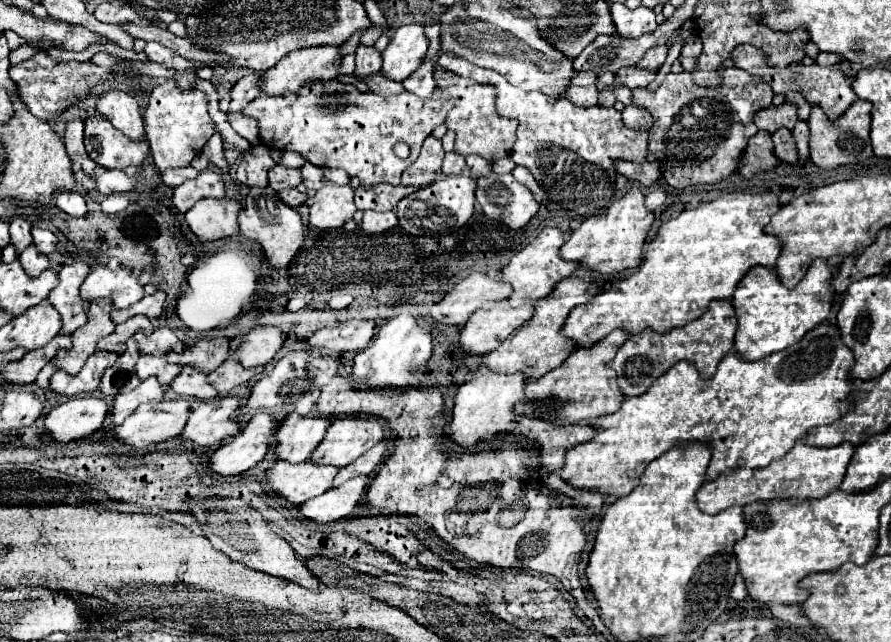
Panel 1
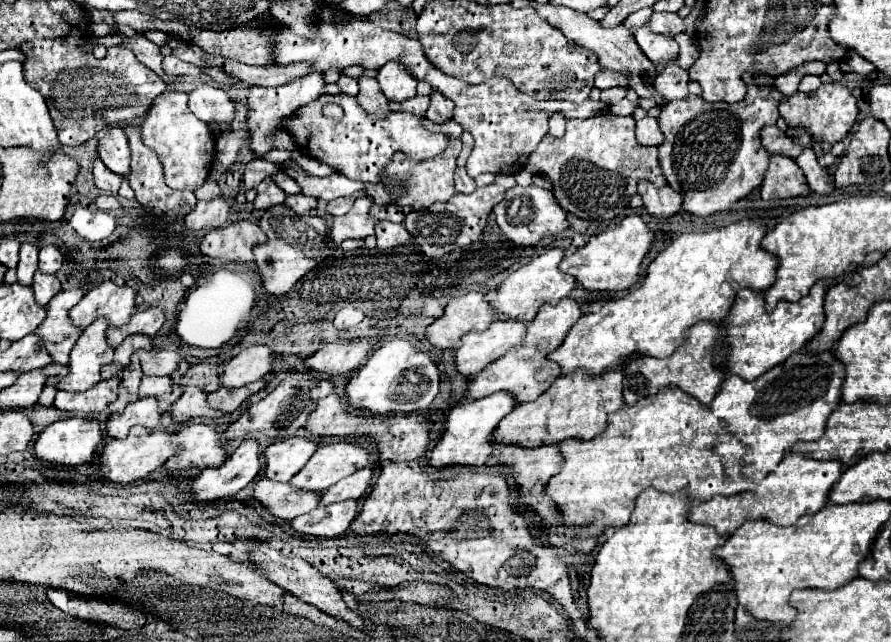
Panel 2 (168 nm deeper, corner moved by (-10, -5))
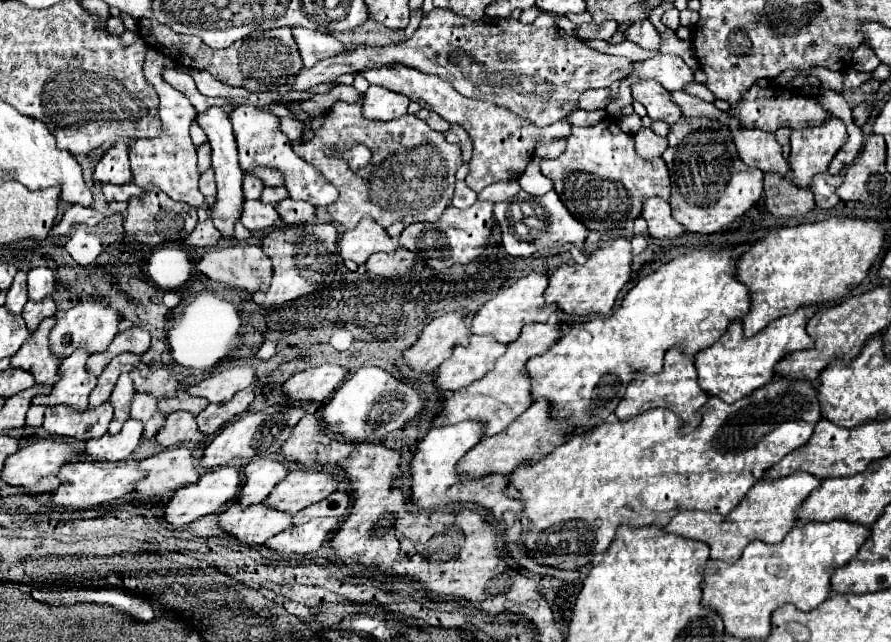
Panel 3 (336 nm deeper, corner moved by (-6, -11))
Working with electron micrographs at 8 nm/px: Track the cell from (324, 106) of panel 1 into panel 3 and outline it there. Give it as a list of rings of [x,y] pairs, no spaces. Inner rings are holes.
[[[359,144],[359,146],[351,148],[351,150],[341,152],[341,156],[349,162],[351,168],[359,170],[359,168],[363,168],[363,166],[369,164],[369,160],[371,160],[371,150],[369,150],[369,148],[363,148],[363,144]]]

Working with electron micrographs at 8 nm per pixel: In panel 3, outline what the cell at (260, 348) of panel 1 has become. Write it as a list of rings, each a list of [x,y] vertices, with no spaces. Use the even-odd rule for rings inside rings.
[[[229,366],[211,378],[189,386],[187,394],[189,396],[201,396],[209,400],[211,404],[223,404],[229,402],[237,392],[253,386],[255,382],[255,372],[247,366]]]

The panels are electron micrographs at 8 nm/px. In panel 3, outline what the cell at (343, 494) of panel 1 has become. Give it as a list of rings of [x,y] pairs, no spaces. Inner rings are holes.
[[[315,518],[303,526],[291,526],[281,534],[273,536],[265,542],[265,546],[273,552],[281,554],[311,554],[321,548],[329,532],[337,528],[337,518]]]

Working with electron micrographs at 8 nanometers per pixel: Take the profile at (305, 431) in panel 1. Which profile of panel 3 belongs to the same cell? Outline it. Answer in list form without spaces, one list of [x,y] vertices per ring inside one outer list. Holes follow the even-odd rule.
[[[251,458],[243,466],[245,480],[241,484],[237,504],[241,508],[261,504],[271,492],[271,488],[275,488],[275,484],[279,484],[279,480],[283,480],[283,476],[287,474],[289,474],[287,462],[275,462],[269,458]]]

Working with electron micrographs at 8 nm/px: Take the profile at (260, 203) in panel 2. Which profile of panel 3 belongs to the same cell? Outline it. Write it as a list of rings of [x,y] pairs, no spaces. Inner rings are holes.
[[[247,200],[245,212],[241,218],[241,224],[247,230],[267,230],[275,228],[279,222],[279,214],[275,212],[275,206],[263,204],[261,200]]]

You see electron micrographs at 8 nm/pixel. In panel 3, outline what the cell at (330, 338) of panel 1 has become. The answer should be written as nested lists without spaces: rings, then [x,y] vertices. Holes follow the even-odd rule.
[[[323,364],[291,376],[283,384],[283,394],[295,402],[323,402],[343,382],[347,370],[335,364]]]

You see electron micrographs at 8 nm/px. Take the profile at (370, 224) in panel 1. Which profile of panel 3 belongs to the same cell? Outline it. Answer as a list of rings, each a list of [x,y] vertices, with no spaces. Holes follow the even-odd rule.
[[[397,248],[395,256],[387,256],[385,252],[371,254],[365,262],[367,274],[377,278],[401,278],[409,274],[409,270],[415,266],[415,252],[409,252],[405,248]]]

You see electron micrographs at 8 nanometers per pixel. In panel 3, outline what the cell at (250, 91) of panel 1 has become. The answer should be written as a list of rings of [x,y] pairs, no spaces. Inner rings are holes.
[[[207,170],[205,174],[201,174],[199,188],[201,188],[203,196],[215,196],[215,174],[211,170]]]

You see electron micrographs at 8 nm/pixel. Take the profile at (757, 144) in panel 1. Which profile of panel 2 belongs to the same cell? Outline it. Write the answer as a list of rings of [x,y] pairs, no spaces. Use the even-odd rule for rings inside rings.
[[[773,154],[769,158],[769,168],[759,190],[763,200],[775,200],[803,196],[809,192],[809,186],[795,160],[781,154]]]

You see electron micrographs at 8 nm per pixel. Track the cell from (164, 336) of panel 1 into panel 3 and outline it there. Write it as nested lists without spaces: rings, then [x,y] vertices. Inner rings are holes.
[[[157,366],[145,378],[139,374],[139,370],[133,370],[131,380],[133,380],[133,386],[137,392],[147,392],[147,394],[155,396],[157,400],[173,398],[179,388],[179,384],[173,382],[173,378],[165,366]]]

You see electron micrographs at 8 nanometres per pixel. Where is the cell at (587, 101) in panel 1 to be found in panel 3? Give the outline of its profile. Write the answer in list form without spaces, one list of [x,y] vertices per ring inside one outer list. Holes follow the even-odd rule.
[[[407,66],[373,68],[373,70],[361,72],[361,74],[367,78],[369,84],[377,84],[387,90],[399,92],[399,94],[407,96],[409,100],[419,102],[421,108],[437,112],[447,122],[459,124],[461,128],[467,130],[467,134],[473,140],[473,158],[469,162],[471,170],[469,170],[465,182],[475,192],[481,192],[485,186],[499,182],[499,180],[519,178],[525,172],[527,164],[531,162],[537,142],[551,142],[551,140],[567,138],[571,134],[571,124],[567,120],[555,122],[547,128],[535,128],[533,124],[527,124],[525,120],[511,116],[511,112],[505,112],[505,108],[495,108],[495,104],[461,96],[447,80],[443,80],[435,74],[423,74],[423,72],[407,68]]]

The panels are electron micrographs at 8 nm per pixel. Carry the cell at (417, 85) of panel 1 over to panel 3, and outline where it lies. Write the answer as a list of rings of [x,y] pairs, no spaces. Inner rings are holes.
[[[451,126],[451,130],[445,134],[445,138],[447,138],[447,142],[457,144],[461,148],[461,160],[463,162],[471,160],[471,156],[473,156],[473,142],[471,142],[469,134],[461,126]]]

